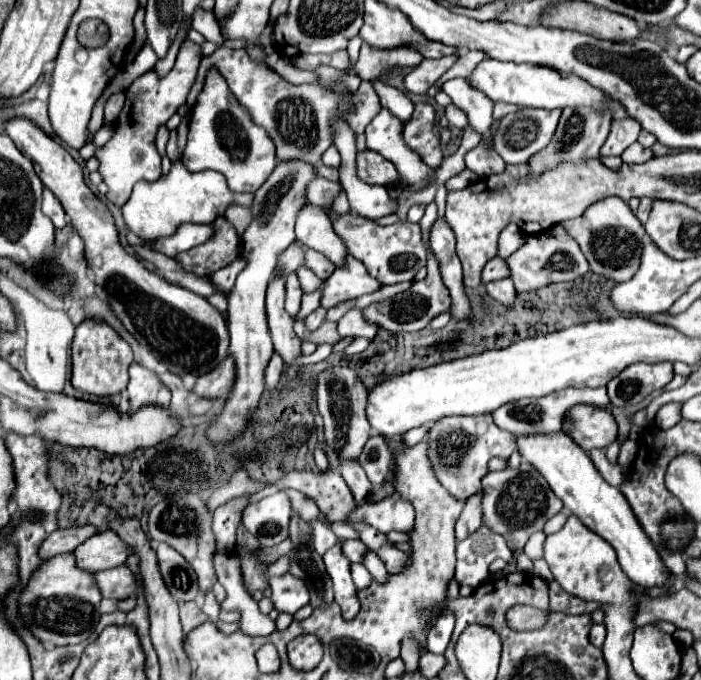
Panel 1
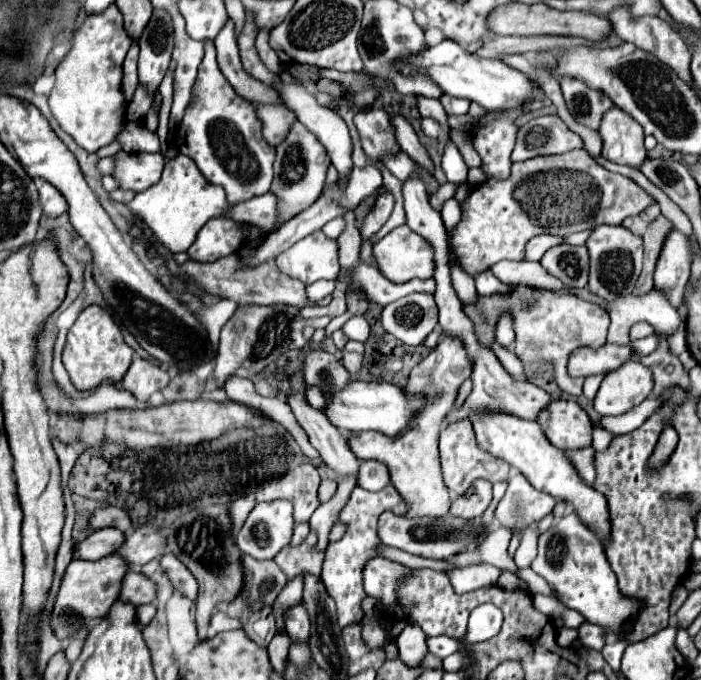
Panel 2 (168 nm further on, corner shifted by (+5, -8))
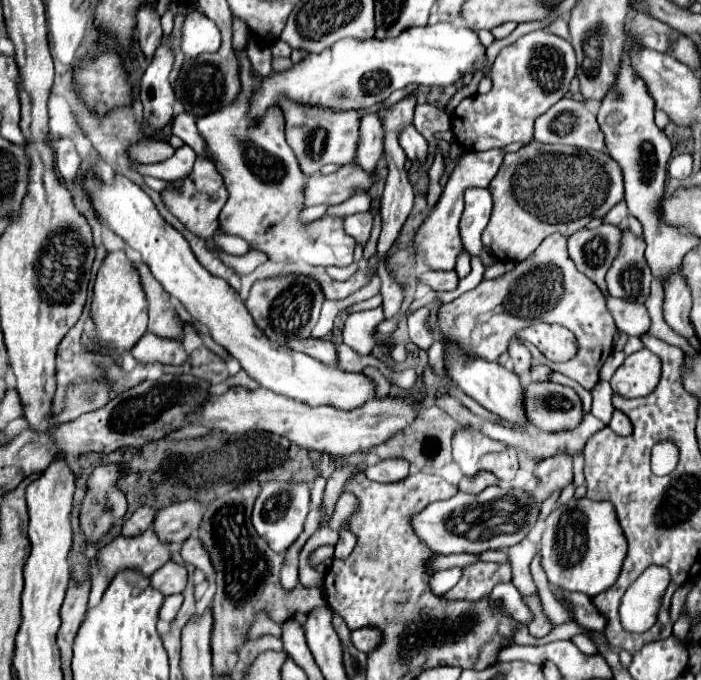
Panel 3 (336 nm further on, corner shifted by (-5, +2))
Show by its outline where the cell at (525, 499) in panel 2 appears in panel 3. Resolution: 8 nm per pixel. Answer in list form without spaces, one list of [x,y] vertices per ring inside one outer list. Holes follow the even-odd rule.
[[[554,455],[540,459],[536,463],[534,475],[538,477],[536,497],[538,501],[548,499],[554,491],[562,491],[566,485],[572,483],[572,461],[566,455]]]

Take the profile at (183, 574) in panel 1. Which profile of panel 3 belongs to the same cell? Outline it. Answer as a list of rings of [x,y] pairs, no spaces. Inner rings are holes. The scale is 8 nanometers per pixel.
[[[194,535],[182,543],[180,555],[182,555],[182,559],[184,559],[186,563],[190,563],[190,565],[194,565],[196,569],[204,571],[206,579],[210,579],[210,577],[214,575],[214,569],[212,569],[210,557],[208,557],[208,553],[202,549],[200,541],[198,541]]]

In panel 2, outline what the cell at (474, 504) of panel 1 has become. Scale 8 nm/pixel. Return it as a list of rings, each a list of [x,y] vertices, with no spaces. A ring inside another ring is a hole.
[[[476,479],[470,491],[466,491],[466,495],[460,495],[452,501],[450,513],[462,519],[476,519],[486,511],[490,501],[492,501],[492,483],[486,479]]]

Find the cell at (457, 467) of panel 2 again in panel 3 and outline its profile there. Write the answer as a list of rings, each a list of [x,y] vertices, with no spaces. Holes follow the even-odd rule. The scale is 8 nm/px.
[[[466,425],[452,437],[454,461],[466,477],[478,471],[492,471],[500,481],[514,479],[518,471],[518,457],[514,447],[494,441],[480,429]]]

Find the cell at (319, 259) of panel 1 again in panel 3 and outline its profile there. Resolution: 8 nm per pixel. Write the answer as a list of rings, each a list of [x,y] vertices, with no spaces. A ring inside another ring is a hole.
[[[238,95],[230,105],[196,119],[196,127],[206,141],[206,153],[214,159],[230,193],[220,211],[220,231],[254,243],[254,249],[268,253],[270,261],[276,263],[350,265],[356,241],[344,231],[342,217],[322,217],[310,225],[298,223],[304,175],[284,139],[282,111],[268,109],[264,121],[252,125],[252,121],[248,121],[248,101],[250,99]]]

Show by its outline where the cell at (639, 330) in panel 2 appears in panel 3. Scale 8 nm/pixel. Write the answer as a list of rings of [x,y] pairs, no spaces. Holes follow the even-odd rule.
[[[604,295],[608,309],[614,315],[616,325],[628,335],[644,335],[650,327],[650,317],[648,317],[648,309],[644,305],[636,305],[634,301],[620,301],[618,297],[612,295]]]

